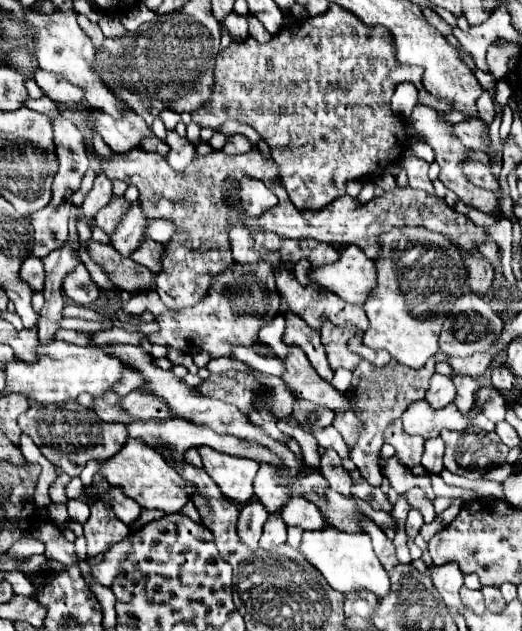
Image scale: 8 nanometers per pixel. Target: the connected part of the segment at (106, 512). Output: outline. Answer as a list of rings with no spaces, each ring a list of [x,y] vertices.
[[[102,501],[90,507],[90,517],[84,523],[84,537],[88,541],[88,553],[104,553],[110,543],[118,543],[128,535],[130,527],[124,525],[116,513]]]

